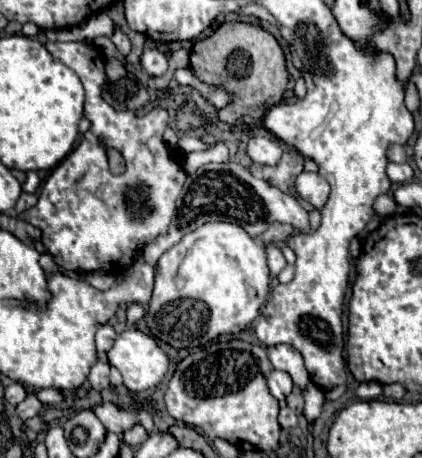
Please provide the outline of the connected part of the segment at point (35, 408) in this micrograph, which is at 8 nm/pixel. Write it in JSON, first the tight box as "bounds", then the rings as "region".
{"bounds":[16,394,42,420],"region":[[[28,394],[28,398],[16,406],[16,412],[18,412],[18,416],[22,420],[34,418],[34,416],[38,416],[42,412],[42,402],[34,394]]]}

